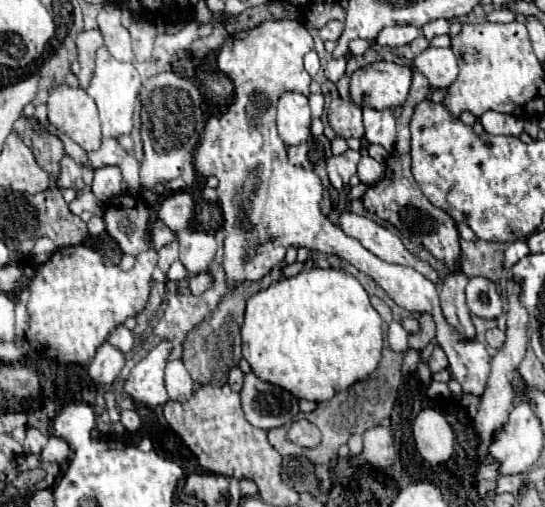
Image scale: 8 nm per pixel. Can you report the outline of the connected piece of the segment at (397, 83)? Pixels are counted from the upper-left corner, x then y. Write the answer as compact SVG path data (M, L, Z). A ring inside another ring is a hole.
M373 62L351 74L351 100L373 110L395 110L405 104L413 72L395 62Z

